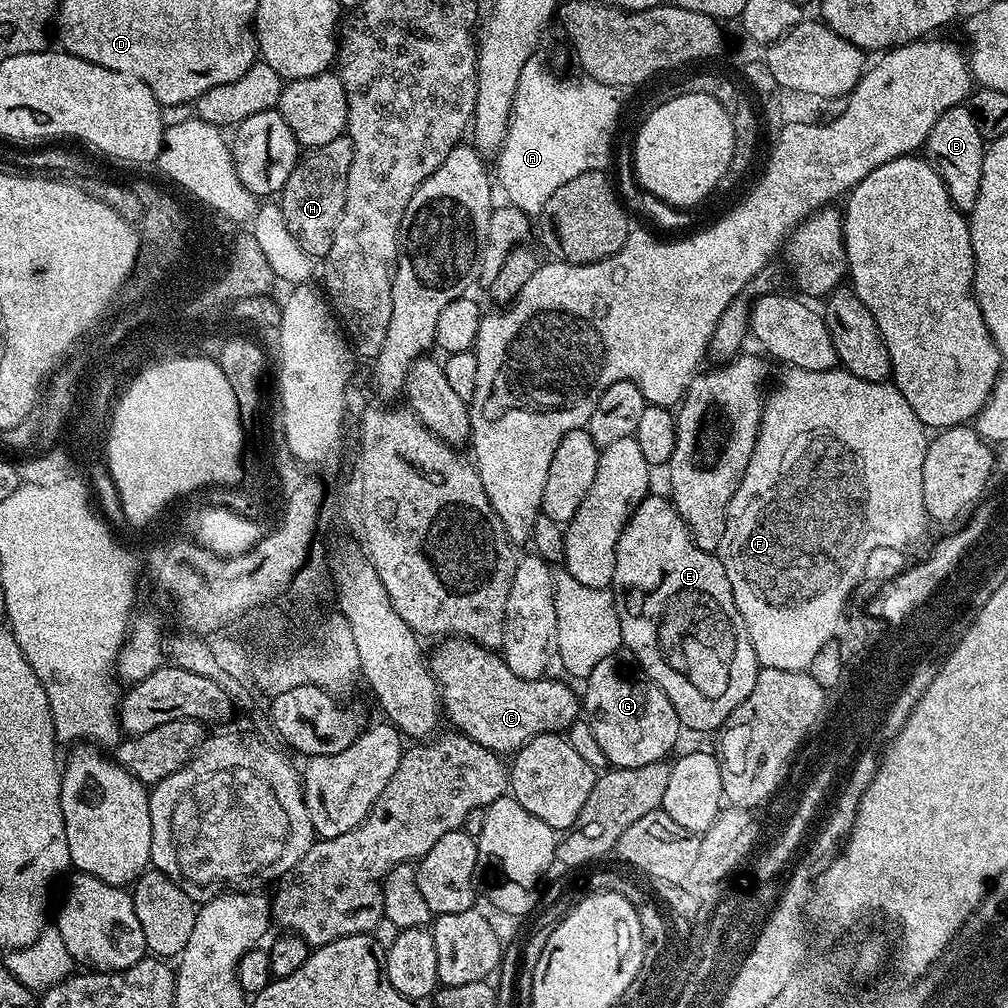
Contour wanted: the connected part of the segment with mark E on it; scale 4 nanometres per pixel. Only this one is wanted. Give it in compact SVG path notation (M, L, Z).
M649 494L645 496L644 501L637 506L634 514L629 518L622 538L618 538L614 578L610 588L616 597L618 622L622 626L622 638L624 639L623 647L632 651L631 659L635 661L640 671L660 687L662 694L666 694L666 698L670 698L670 706L674 706L681 725L685 729L693 728L696 732L713 731L715 733L723 728L726 718L730 718L733 710L742 702L746 702L746 694L750 694L750 690L754 690L754 682L758 678L762 665L756 660L756 651L750 642L746 626L742 622L742 614L738 614L738 606L734 602L734 594L730 590L730 578L726 578L726 566L722 566L719 555L702 550L697 546L686 522L678 514L678 510L672 505L671 499L667 495Z

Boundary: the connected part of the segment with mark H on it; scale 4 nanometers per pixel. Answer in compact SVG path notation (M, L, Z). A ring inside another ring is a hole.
M347 134L334 138L334 142L326 142L326 146L307 149L297 160L290 178L286 178L286 186L278 194L282 218L286 218L286 226L290 229L290 234L294 234L294 242L298 242L298 246L302 246L302 250L306 250L306 254L314 258L328 256L330 246L334 246L334 230L338 230L338 218L342 218L342 210L346 202L346 182L353 158L354 150Z

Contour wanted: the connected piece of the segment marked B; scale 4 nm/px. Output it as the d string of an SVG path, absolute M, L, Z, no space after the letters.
M957 106L946 110L946 114L942 114L938 122L934 122L934 130L930 130L922 149L928 164L938 170L954 206L965 214L971 213L978 198L985 147L986 141L982 134L978 134L978 122L974 122L971 107Z

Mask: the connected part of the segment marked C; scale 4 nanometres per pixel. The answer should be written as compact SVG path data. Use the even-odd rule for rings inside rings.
M452 638L447 641L448 648L436 648L430 652L430 667L432 677L440 685L440 703L443 715L453 729L469 736L474 742L486 746L491 752L497 754L515 754L526 742L530 742L535 736L541 736L547 732L557 734L567 733L568 728L581 715L582 704L576 696L560 680L527 680L518 678L514 670L504 661L503 655L497 654L481 644L475 644L472 640Z

